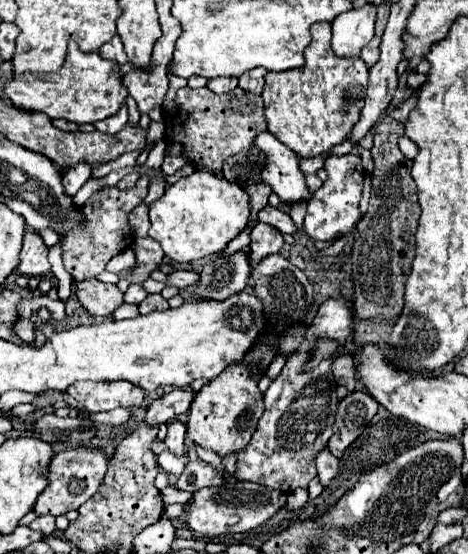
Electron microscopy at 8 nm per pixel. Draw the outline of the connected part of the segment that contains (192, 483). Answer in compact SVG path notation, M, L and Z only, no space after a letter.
M191 443L187 447L187 455L189 455L189 463L187 467L183 469L183 473L179 475L177 479L177 487L187 491L187 493L195 493L203 487L219 487L223 485L223 471L215 469L213 465L201 461L197 457L197 451L195 451L195 445Z

